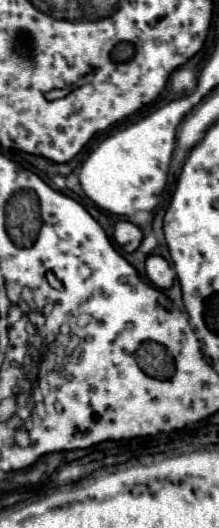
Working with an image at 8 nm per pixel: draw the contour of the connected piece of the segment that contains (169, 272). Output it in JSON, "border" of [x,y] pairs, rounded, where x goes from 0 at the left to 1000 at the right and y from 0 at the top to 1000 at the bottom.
{"border":[[[676,483],[667,491],[667,521],[721,547],[776,547],[795,536],[795,509],[731,483]]]}

